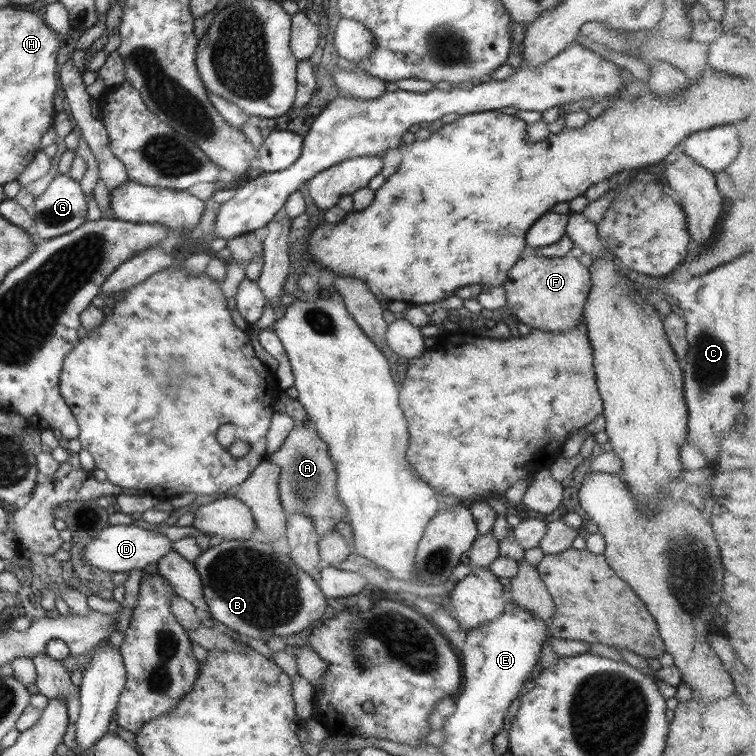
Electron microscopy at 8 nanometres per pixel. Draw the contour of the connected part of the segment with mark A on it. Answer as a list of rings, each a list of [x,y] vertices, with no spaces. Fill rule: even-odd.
[[[307,418],[305,424],[298,423],[289,431],[287,438],[275,453],[267,454],[264,459],[279,467],[277,494],[284,514],[309,516],[319,540],[327,531],[336,531],[334,525],[337,521],[344,522],[345,510],[335,490],[337,474],[334,464],[329,459],[326,445],[316,433],[314,425]]]

